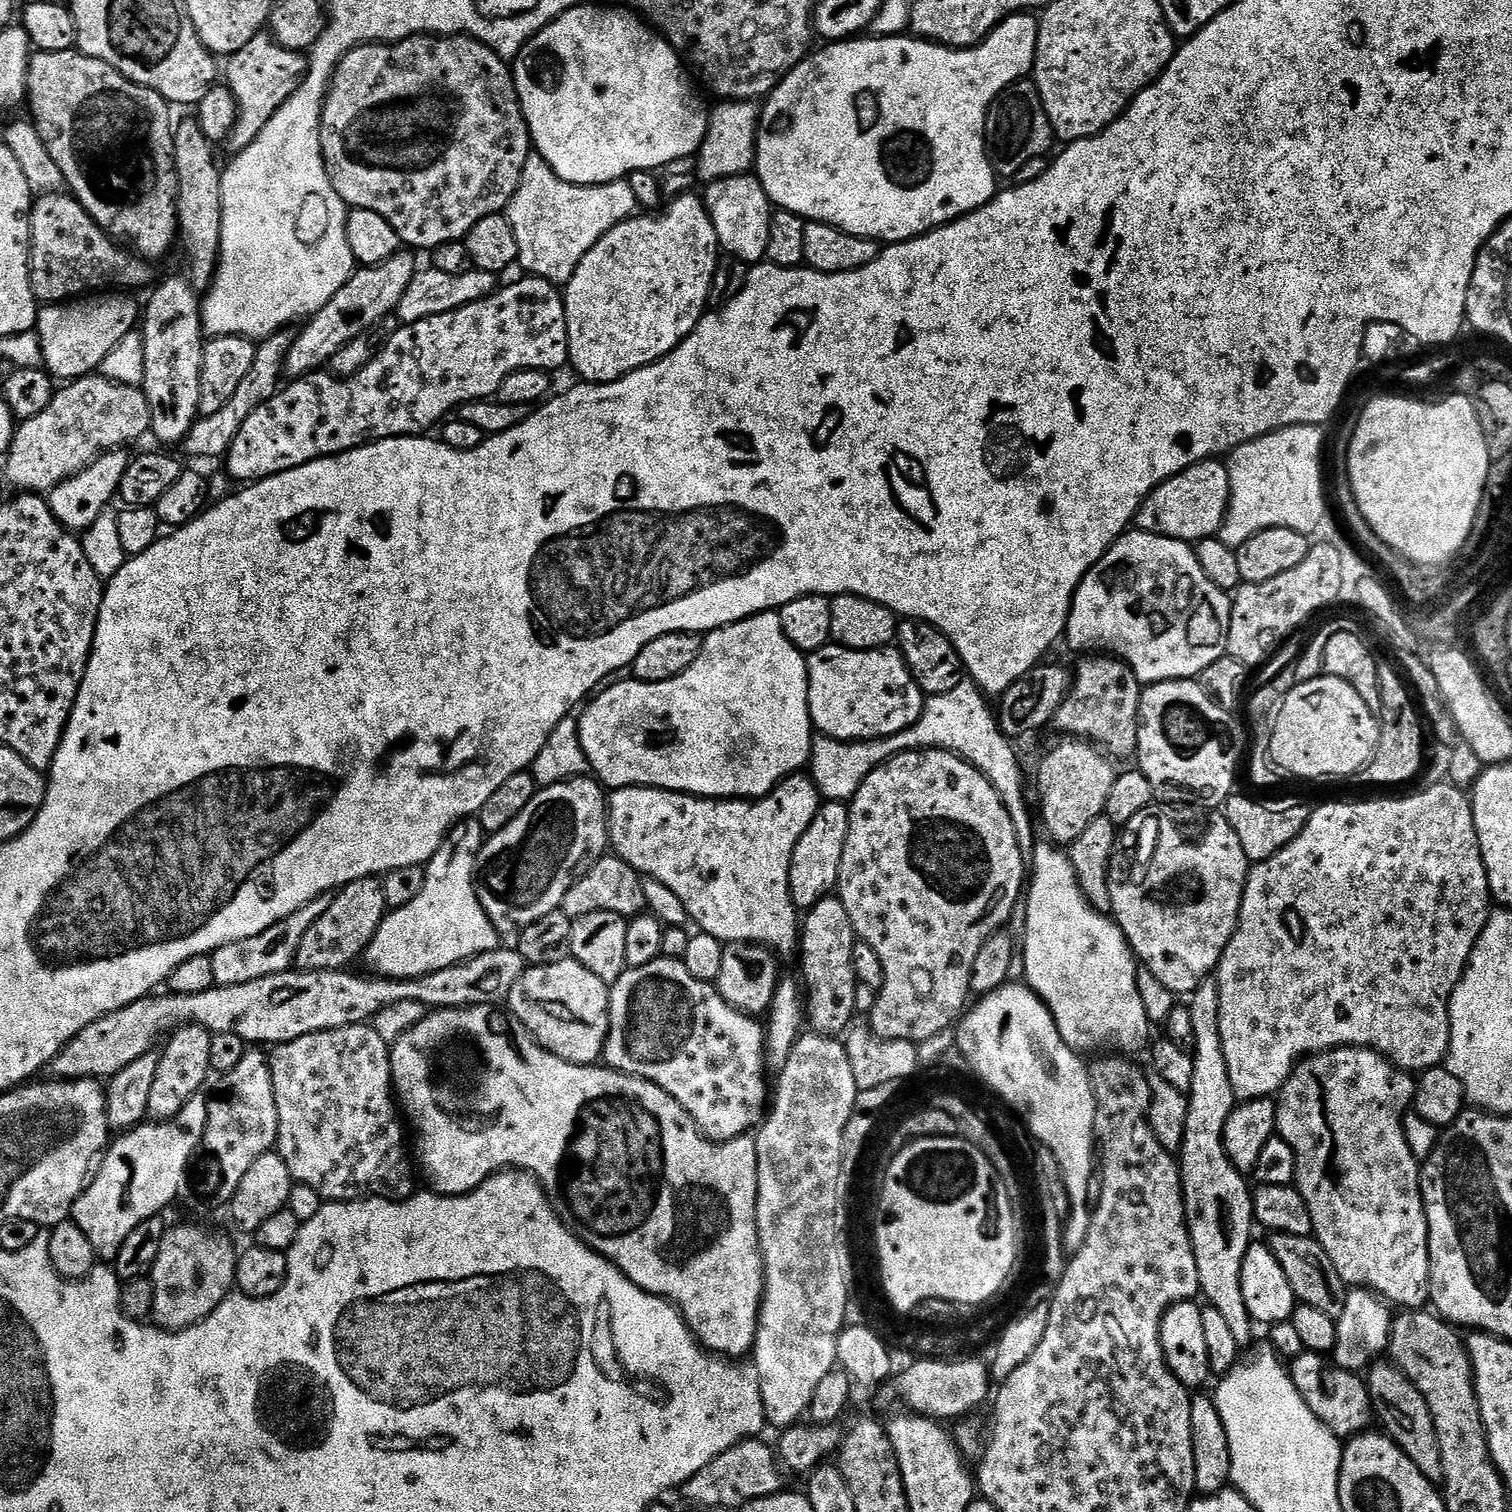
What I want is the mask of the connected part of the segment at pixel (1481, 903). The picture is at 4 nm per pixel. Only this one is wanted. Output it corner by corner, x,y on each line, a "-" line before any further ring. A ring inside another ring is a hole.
1450,782
1443,783
1425,792
1416,792
1405,800
1360,800
1357,804
1313,807
1298,838
1268,860
1251,865
1242,894
1238,926
1214,973
1218,986
1218,1030
1222,1034
1222,1054
1226,1054
1226,1074
1230,1076
1230,1086
1237,1101
1275,1097
1301,1058
1330,1052
1333,1048
1373,1048
1378,1055
1385,1056
1391,1064
1409,1074
1441,1067
1447,1061
1450,1046
1448,1003
1488,921
1490,893
1469,793

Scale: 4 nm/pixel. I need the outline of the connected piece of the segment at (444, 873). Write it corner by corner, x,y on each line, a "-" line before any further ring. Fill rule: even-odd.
469,818
452,825
444,838
444,844
432,855
424,868
426,882
422,886
422,894
418,894
418,898
414,898
410,906
391,909
378,926
362,957
363,963
368,963
369,973
385,980
416,980
419,976
446,970
446,966
460,964
463,960
501,947
501,933
490,922
476,893
476,860
484,849
485,839
486,833
479,819

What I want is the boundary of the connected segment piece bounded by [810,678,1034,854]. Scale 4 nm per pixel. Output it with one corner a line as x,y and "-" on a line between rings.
965,678
958,686
954,686
954,690
927,697
918,722
914,722
914,726
902,730
902,734
897,736
885,740
849,742
835,740
823,734
817,735
812,741
810,761
812,781
816,783
816,789
825,801
848,802
875,768
882,766
899,752
914,752
925,748
955,752
968,764
974,765
992,783
994,790
998,790
1010,814
1010,822
1014,822
1020,849
1026,854
1031,853
1034,847
1034,839
1032,840
1034,816
1033,813
1032,816
1028,813
1028,800
1024,797
1024,772
1020,769
1020,756
1012,745
1015,743
1000,729
997,717
993,709
992,712
988,709
987,702
989,703
979,686
972,683
971,679

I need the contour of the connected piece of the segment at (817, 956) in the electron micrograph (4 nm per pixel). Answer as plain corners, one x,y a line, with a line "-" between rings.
829,898
827,900
819,900
813,908
807,909
805,918
802,920
802,939
798,944
798,957
800,956
800,968
804,971
804,980
802,979
803,987
806,989
806,1020
810,1025
812,1023
811,1031
822,1036
831,1036
833,1038
839,1037
841,1034
847,1033
850,1025
853,1023
852,1016
857,1015
856,1011
856,975
854,974
854,962
852,955
854,954
854,946
858,943
858,937
855,930
852,928
850,922
850,914
846,914
846,906
842,906
839,898

